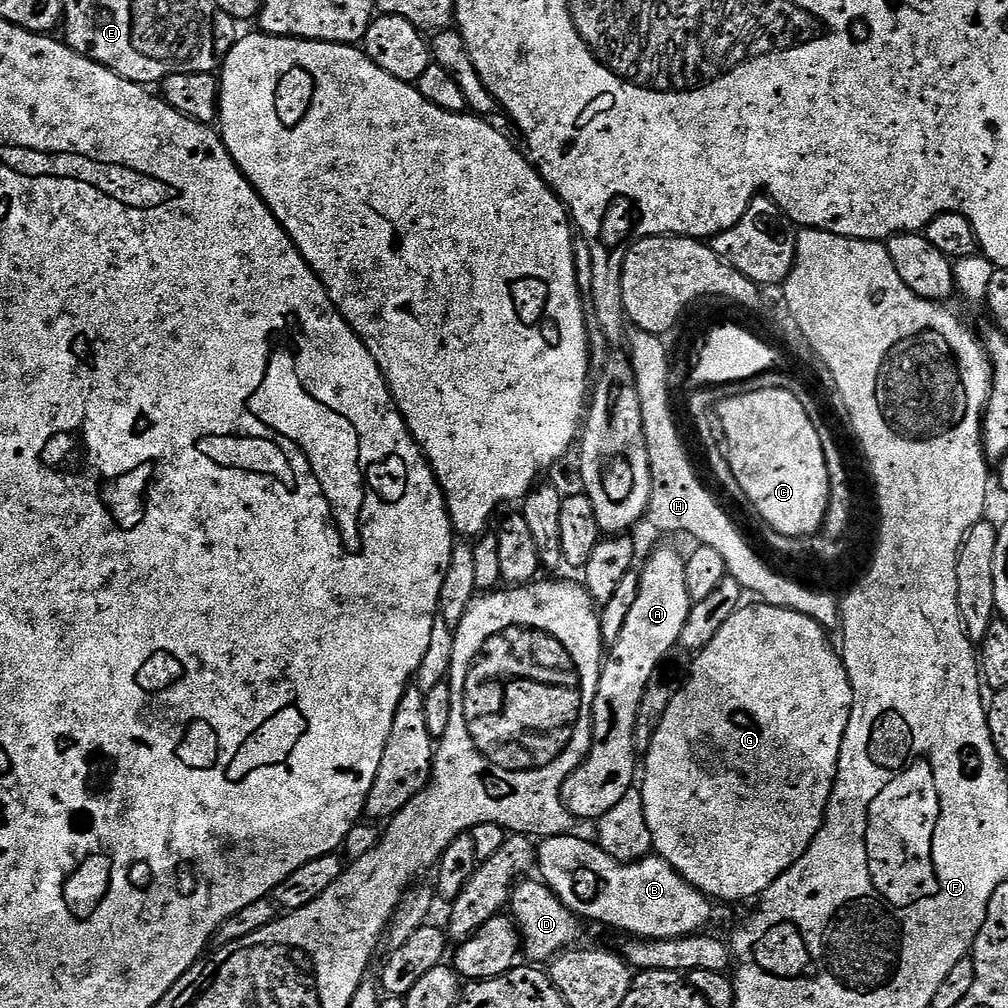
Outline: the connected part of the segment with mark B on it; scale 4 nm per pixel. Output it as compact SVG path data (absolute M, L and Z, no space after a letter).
M568 833L566 835L552 835L543 837L537 843L537 863L536 868L537 871L540 870L539 877L541 881L552 890L553 893L559 898L560 901L563 902L566 907L571 909L571 911L580 918L586 917L590 920L594 920L596 922L602 922L612 928L618 928L620 930L624 930L628 932L627 935L639 938L639 939L649 939L649 940L669 940L670 937L680 937L680 936L689 936L695 935L698 931L701 931L710 920L712 916L712 907L713 903L700 891L696 888L690 886L689 883L686 883L683 878L671 866L669 866L666 861L654 854L650 854L644 857L641 860L635 861L620 861L615 859L612 855L606 854L604 850L602 850L599 846L599 843L595 841L590 841L580 838L576 836L577 834Z

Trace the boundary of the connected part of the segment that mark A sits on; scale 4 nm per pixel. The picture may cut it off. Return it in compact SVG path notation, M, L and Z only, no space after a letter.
M656 548L648 556L644 568L639 569L640 585L634 598L634 606L630 606L630 614L626 614L626 622L622 626L622 634L607 649L606 659L600 670L600 681L592 707L592 748L584 761L566 778L562 799L568 811L577 821L599 821L634 787L638 776L638 751L635 746L635 722L638 718L639 703L642 702L643 691L646 690L650 676L662 668L668 651L680 643L680 635L686 626L686 618L690 614L694 601L686 590L685 557L680 556L676 548Z

